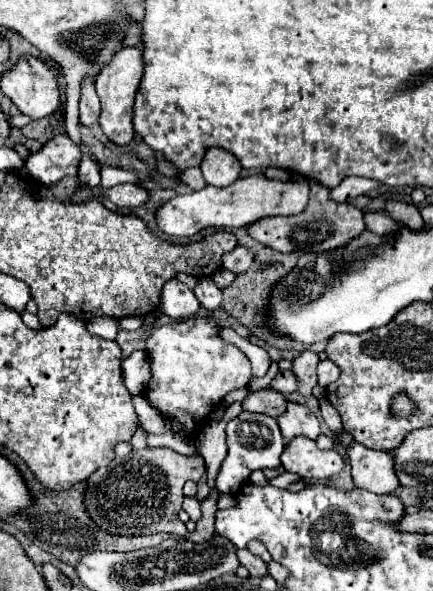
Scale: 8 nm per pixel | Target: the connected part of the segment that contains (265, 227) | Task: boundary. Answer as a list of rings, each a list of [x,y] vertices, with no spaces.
[[[309,180],[309,186],[311,186],[311,200],[309,200],[309,206],[301,214],[263,218],[263,220],[257,220],[255,224],[251,224],[247,228],[247,232],[255,240],[259,240],[265,246],[279,250],[279,252],[293,252],[293,250],[325,252],[325,250],[333,250],[333,248],[347,244],[349,240],[353,240],[355,236],[359,236],[365,230],[363,212],[357,206],[345,204],[345,202],[335,202],[331,198],[329,190],[323,184],[317,184],[315,180]]]

